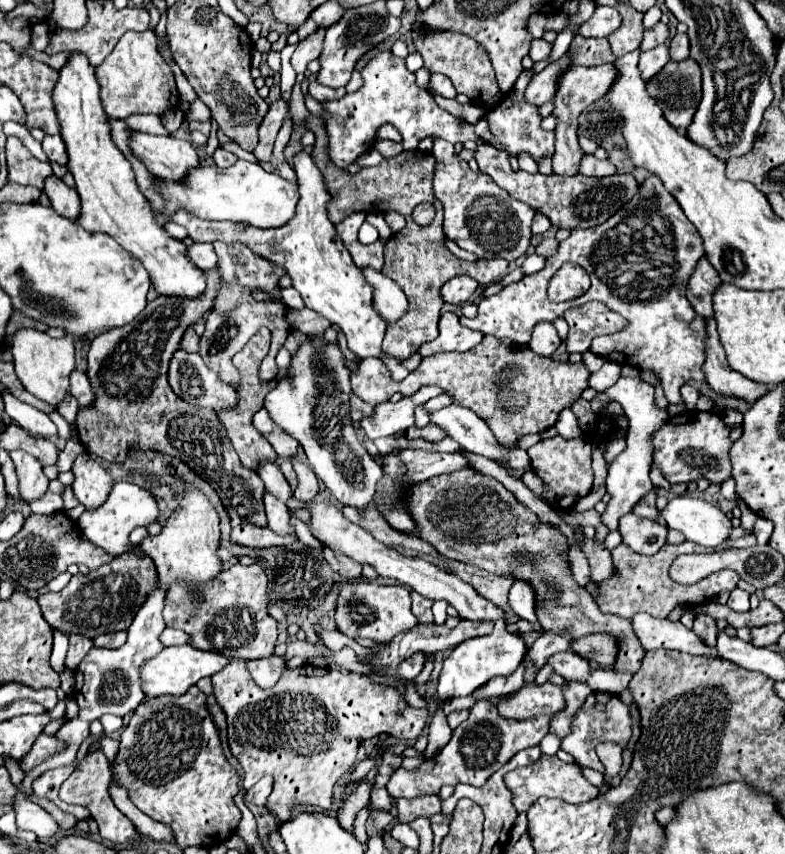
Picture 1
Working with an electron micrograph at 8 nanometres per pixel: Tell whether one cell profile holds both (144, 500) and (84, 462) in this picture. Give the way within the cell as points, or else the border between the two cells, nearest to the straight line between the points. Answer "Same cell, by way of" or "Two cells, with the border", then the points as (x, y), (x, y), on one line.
Two cells, with the border (85, 510), (91, 511), (99, 509), (103, 505), (103, 502), (107, 501), (107, 496), (110, 496), (111, 488), (114, 488), (115, 483)

